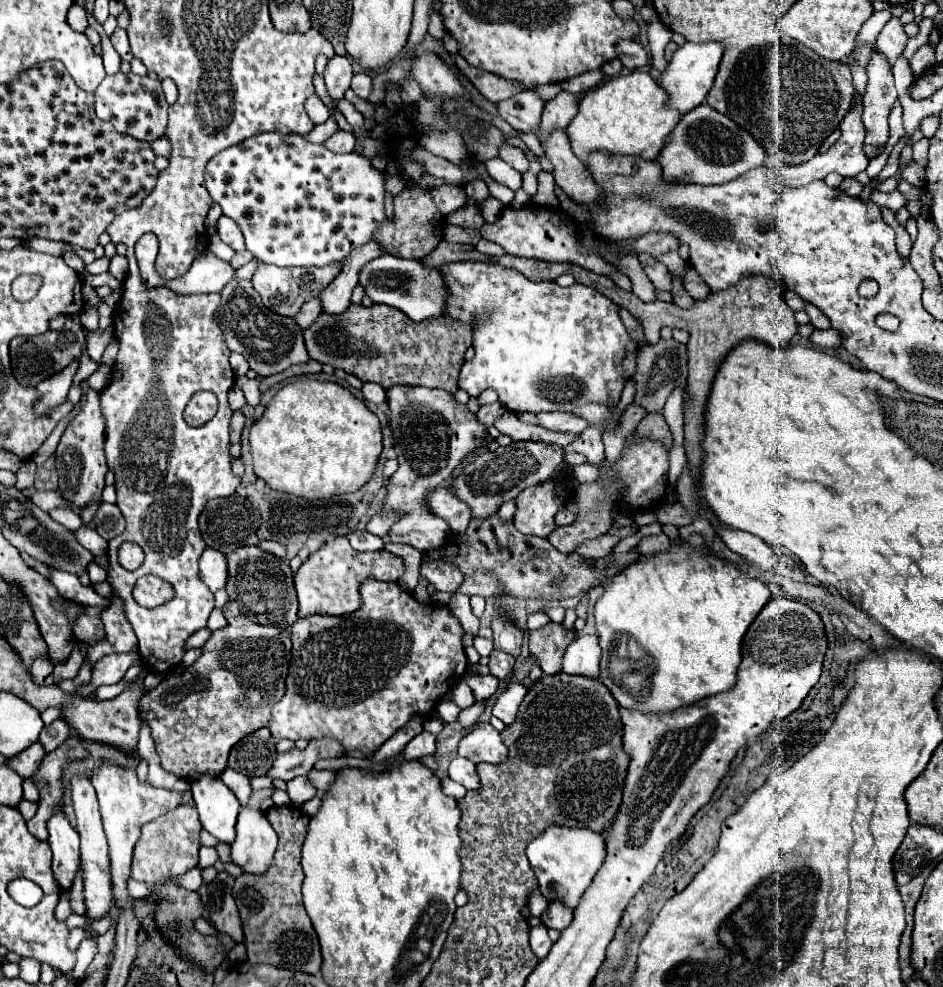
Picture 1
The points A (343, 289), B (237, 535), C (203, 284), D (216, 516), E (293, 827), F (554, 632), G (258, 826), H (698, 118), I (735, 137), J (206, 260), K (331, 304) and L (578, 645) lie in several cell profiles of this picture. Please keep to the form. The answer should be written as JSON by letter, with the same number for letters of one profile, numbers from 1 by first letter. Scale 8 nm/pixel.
{"A":1,"B":2,"C":3,"D":2,"E":4,"F":5,"G":6,"H":7,"I":7,"J":3,"K":1,"L":8}

